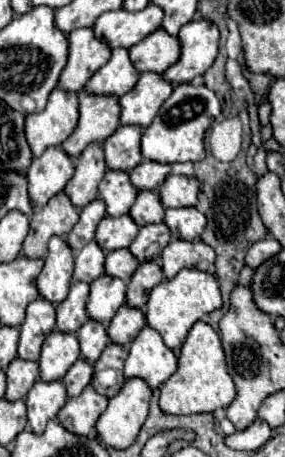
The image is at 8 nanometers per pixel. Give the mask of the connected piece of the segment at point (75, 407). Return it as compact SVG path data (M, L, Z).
M89 384L79 396L67 400L67 404L57 414L57 420L69 432L77 436L89 436L93 434L95 422L99 420L105 408L107 408L107 396L95 392L93 384Z

